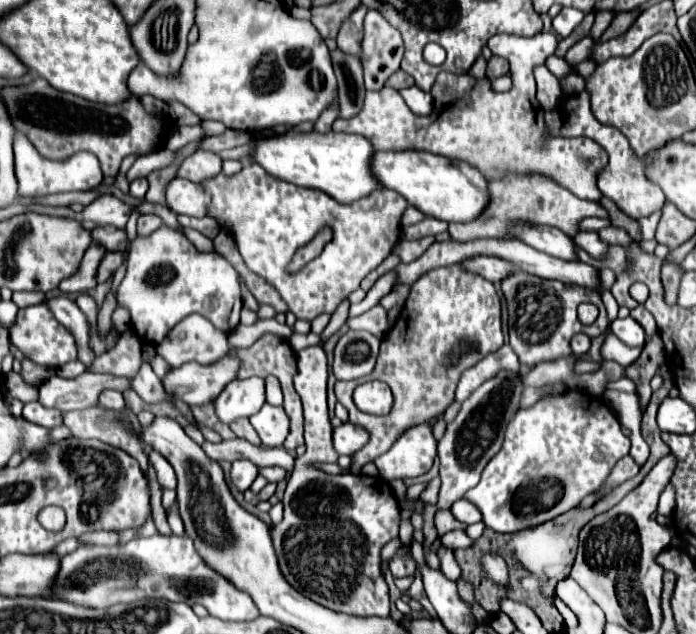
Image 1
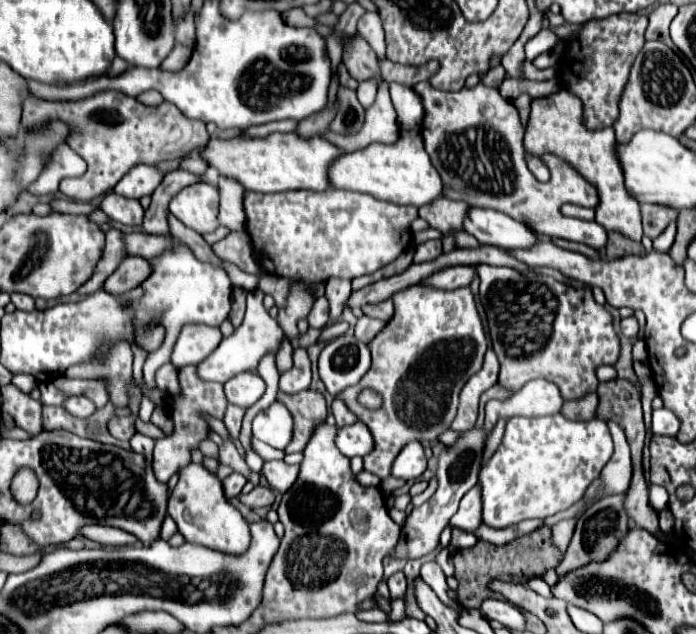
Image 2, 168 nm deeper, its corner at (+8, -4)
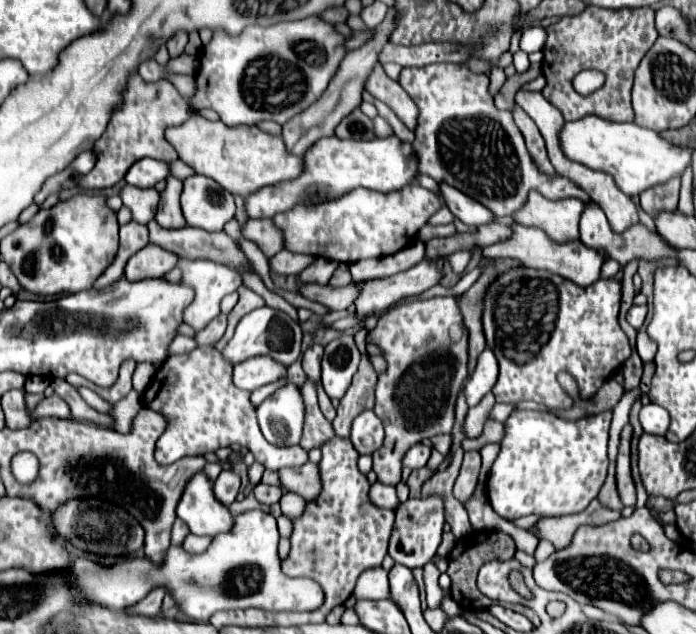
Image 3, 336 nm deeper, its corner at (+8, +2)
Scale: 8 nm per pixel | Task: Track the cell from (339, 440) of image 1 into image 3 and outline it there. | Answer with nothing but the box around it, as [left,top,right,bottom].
[350,411,384,455]

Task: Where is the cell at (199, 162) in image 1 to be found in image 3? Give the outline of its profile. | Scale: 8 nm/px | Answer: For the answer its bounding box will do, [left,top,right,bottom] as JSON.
[156,175,186,229]

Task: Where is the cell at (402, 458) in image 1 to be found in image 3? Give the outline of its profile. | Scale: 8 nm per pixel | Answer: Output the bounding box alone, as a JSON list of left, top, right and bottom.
[402,443,430,469]

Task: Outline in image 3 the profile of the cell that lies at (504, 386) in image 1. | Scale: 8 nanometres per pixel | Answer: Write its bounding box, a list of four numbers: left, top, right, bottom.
[388,495,446,569]

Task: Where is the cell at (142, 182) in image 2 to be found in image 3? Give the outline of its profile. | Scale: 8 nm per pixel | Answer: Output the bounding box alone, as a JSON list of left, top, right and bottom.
[126,159,170,187]

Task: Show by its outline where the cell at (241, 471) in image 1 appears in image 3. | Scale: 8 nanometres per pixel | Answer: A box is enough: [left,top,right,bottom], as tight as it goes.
[214,469,240,505]

